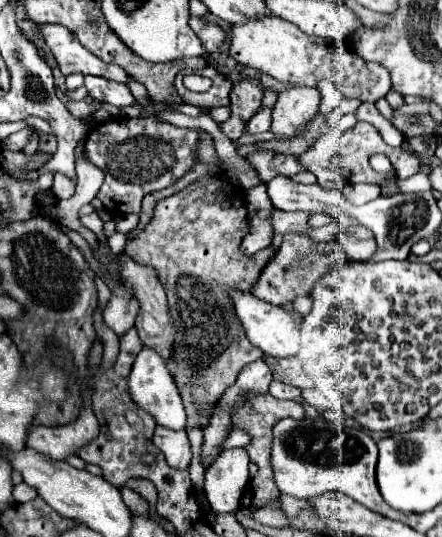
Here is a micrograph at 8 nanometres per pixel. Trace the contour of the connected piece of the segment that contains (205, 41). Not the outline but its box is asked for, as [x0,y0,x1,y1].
[190,18,226,54]

